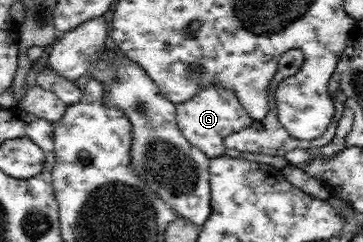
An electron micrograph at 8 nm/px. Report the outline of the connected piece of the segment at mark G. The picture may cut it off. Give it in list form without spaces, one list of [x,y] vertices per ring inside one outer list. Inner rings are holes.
[[[216,84],[200,86],[196,95],[185,102],[177,103],[176,119],[185,139],[208,158],[224,156],[224,139],[232,133],[250,127],[255,120],[248,115],[234,91]]]

